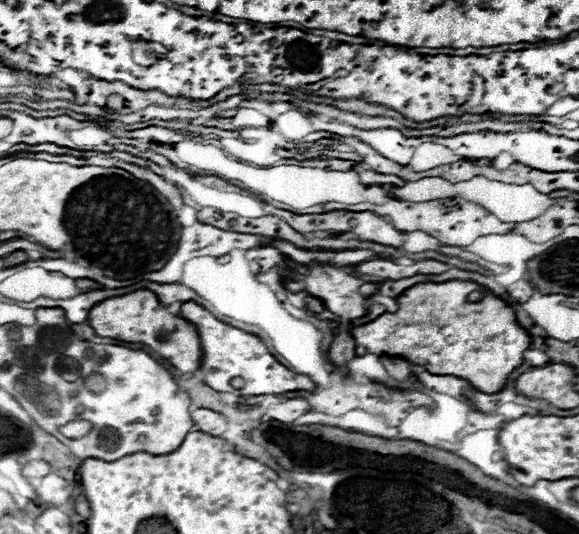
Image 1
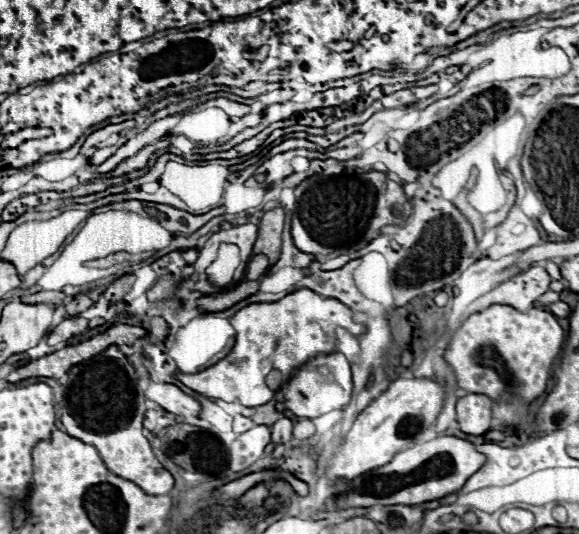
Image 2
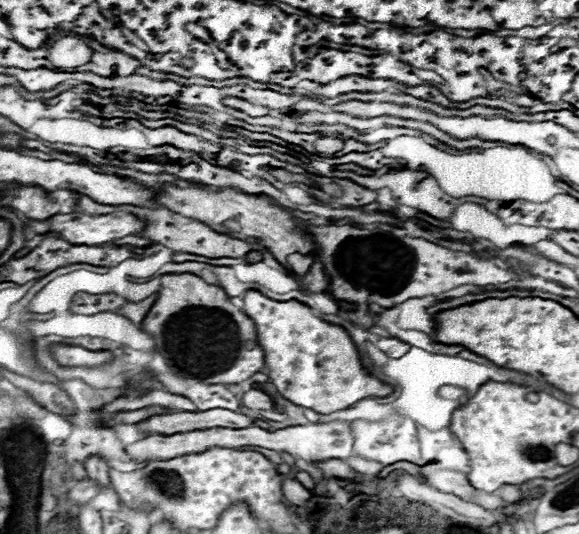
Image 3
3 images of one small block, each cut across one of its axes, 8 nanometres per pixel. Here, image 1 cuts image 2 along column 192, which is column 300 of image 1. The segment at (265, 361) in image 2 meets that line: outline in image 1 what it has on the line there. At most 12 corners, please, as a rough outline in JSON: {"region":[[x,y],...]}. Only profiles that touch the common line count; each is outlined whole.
{"region":[[196,302],[206,384],[236,396],[316,390],[266,344]]}

